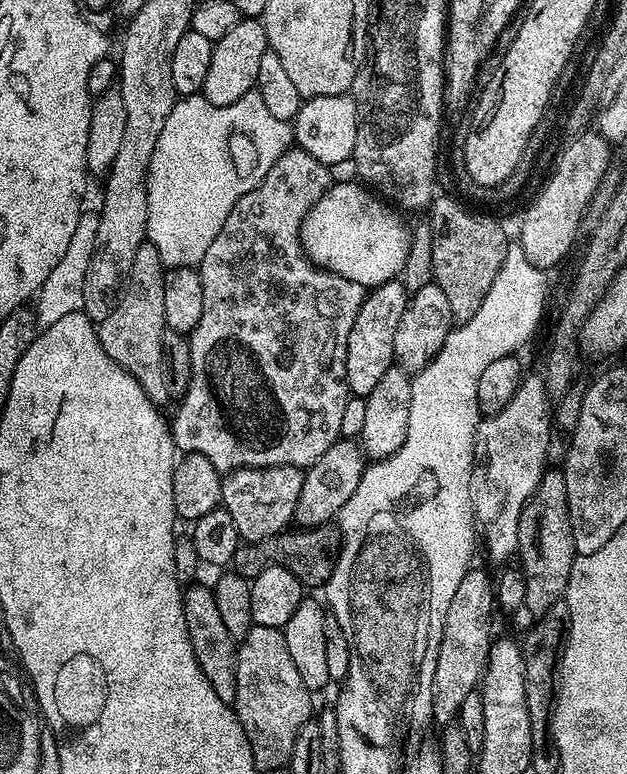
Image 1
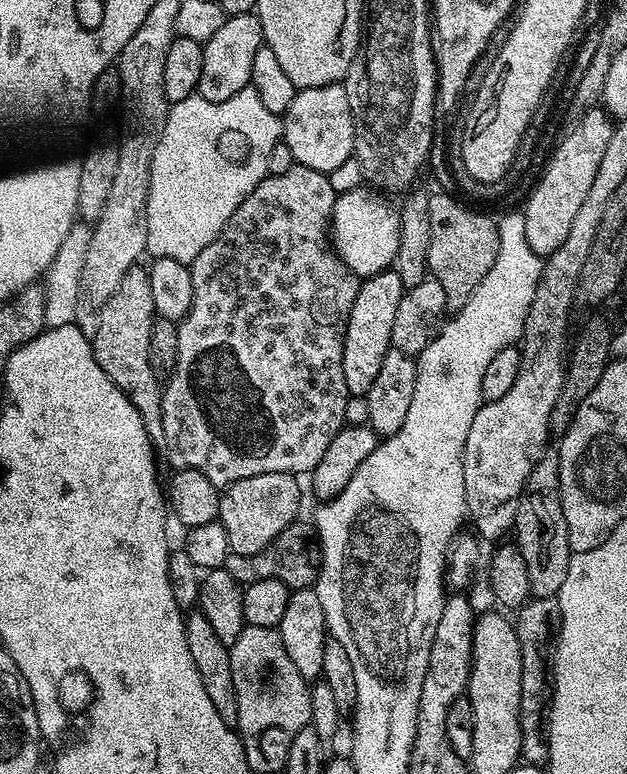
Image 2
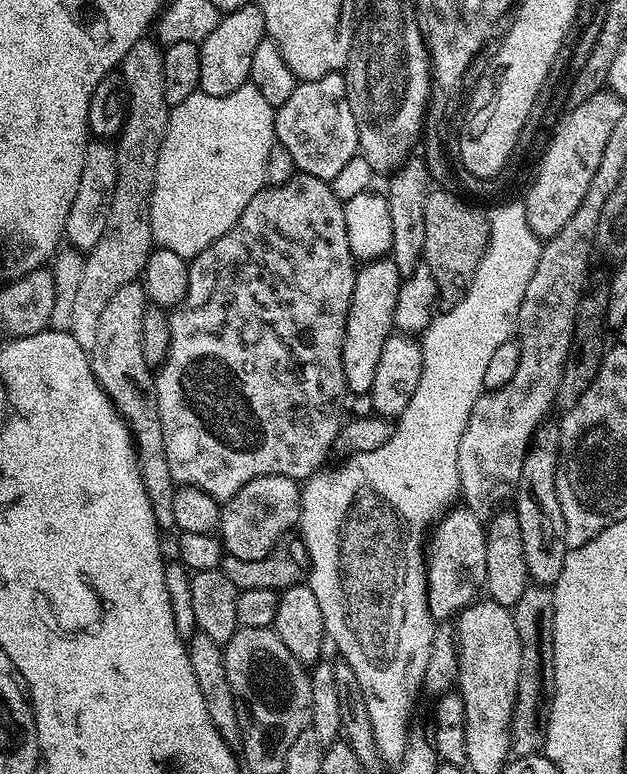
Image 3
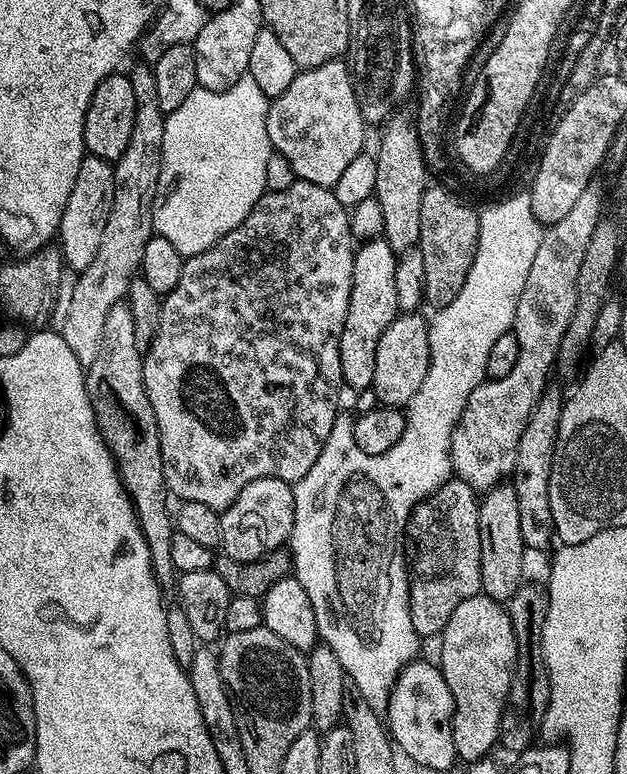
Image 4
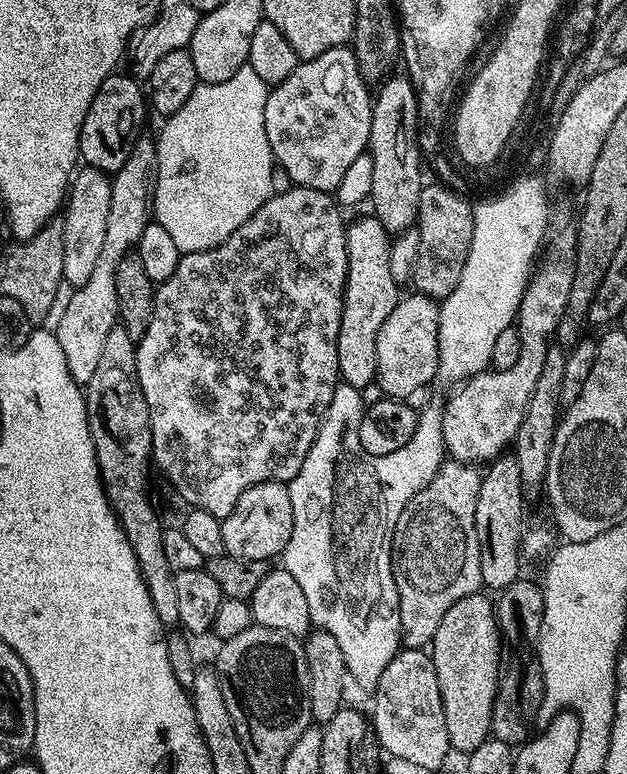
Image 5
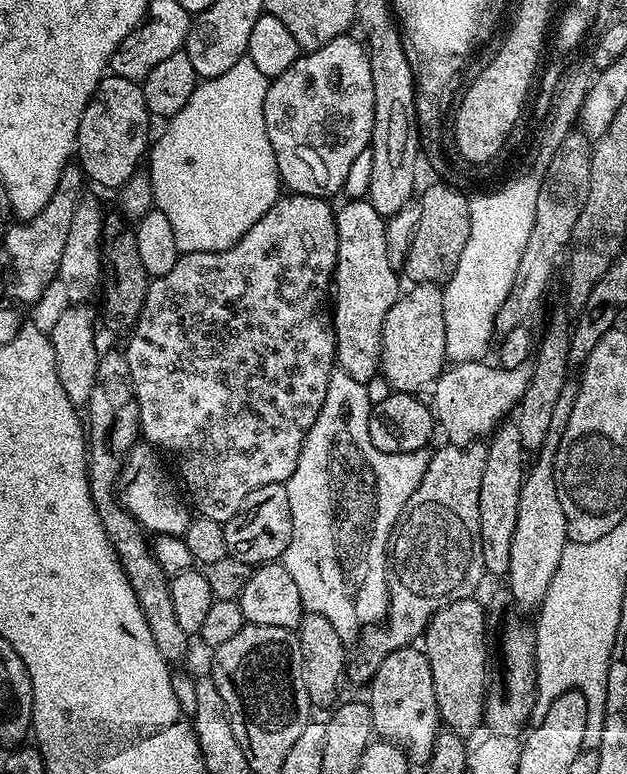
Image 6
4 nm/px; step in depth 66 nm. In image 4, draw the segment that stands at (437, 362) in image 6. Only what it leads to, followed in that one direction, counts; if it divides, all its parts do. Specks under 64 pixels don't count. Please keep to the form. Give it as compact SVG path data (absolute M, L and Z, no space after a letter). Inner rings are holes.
M408 310L397 315L390 326L386 326L382 338L378 338L371 389L383 407L403 409L414 398L414 394L418 394L418 386L422 386L426 370L430 370L428 320L420 317L420 314L419 311Z

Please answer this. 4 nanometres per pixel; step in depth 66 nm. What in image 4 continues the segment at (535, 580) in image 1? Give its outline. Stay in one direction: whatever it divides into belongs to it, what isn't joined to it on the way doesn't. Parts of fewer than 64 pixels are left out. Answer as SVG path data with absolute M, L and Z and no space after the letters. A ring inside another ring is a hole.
M556 382L547 384L542 398L538 398L526 422L526 430L522 430L522 438L518 438L518 454L510 482L518 494L518 518L522 518L522 538L529 549L544 548L554 540L550 514L550 470L556 453L558 422L562 418L565 399L565 393L560 393Z

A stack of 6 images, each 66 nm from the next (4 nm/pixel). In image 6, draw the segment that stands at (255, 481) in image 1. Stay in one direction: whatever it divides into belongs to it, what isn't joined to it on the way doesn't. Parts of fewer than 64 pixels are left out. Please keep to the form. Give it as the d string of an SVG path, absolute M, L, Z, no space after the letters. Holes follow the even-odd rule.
M283 484L258 486L242 502L238 514L224 524L228 555L251 566L271 564L283 557L286 546L290 546L290 538L294 530L294 522L290 514L290 498L288 489Z

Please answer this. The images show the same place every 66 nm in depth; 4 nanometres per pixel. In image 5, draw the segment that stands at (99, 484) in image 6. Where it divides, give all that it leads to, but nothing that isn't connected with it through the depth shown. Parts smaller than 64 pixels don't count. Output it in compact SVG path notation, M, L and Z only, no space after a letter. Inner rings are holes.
M114 327L110 330L110 334L106 334L106 342L102 349L102 359L99 360L98 366L94 370L94 378L90 378L90 382L86 386L86 399L88 401L88 425L90 426L90 434L92 435L92 441L94 442L94 454L96 455L96 461L98 462L100 481L104 484L104 493L108 495L108 501L112 504L112 510L115 512L117 518L120 519L122 530L126 534L126 538L134 550L134 558L138 558L140 573L146 582L146 590L150 590L150 602L154 606L154 614L158 616L161 624L165 626L171 626L171 624L173 624L173 626L179 625L180 619L178 618L178 601L176 588L174 586L174 578L176 577L176 573L173 572L170 562L166 562L166 550L162 547L165 525L163 523L160 524L160 516L156 513L155 506L148 501L148 468L150 469L150 465L152 464L152 431L150 430L150 410L146 406L146 398L142 394L140 383L136 377L136 341L130 338L130 334L124 327Z

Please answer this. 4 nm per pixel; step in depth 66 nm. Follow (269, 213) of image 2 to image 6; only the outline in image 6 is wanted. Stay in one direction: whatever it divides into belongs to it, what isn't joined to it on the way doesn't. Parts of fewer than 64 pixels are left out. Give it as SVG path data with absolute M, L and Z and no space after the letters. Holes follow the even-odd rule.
M281 195L276 204L270 206L270 210L266 210L266 214L262 214L262 218L258 218L258 222L254 222L254 226L250 226L250 230L246 230L234 246L221 252L183 253L180 260L174 262L174 270L170 270L170 274L149 279L142 314L127 337L128 348L125 347L123 353L128 363L128 378L138 402L143 439L148 439L154 447L169 452L176 459L176 468L180 471L179 483L182 488L184 483L183 491L192 495L191 503L194 508L196 503L195 511L206 518L214 518L214 522L219 524L224 525L234 518L246 494L258 490L258 486L287 485L294 474L294 466L298 466L298 454L302 454L306 434L310 426L314 426L318 410L322 410L326 386L330 384L336 359L336 331L332 329L328 303L336 274L338 230L333 205L328 204L331 203L322 196Z

